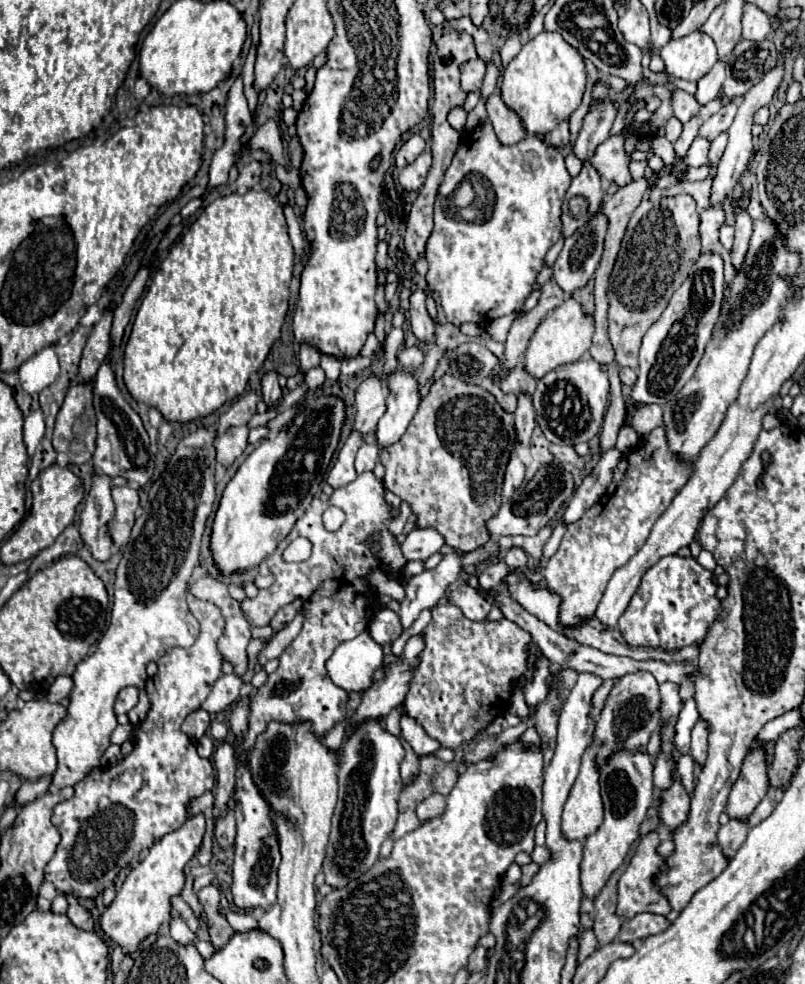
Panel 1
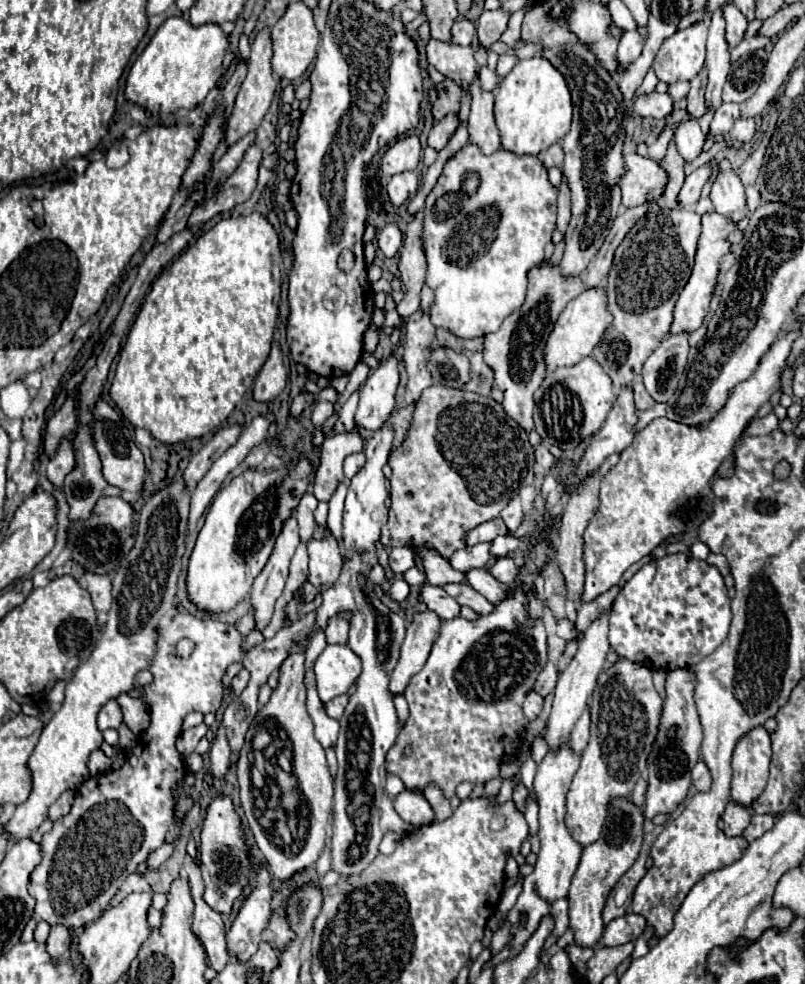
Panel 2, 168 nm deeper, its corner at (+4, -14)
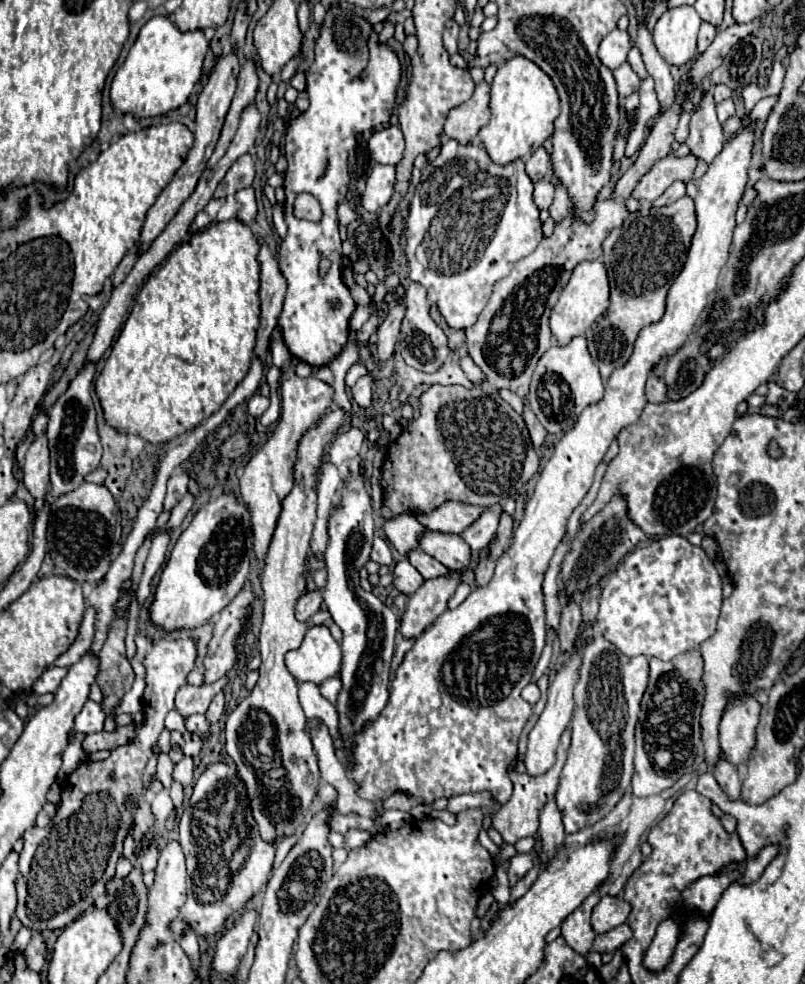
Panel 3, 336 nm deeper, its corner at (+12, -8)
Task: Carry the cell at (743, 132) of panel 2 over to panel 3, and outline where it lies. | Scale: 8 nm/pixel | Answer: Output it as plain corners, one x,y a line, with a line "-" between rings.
729,98
729,100
723,100
723,102
715,104
715,110
717,110
719,120
721,120
721,122
725,122
729,116
733,116
733,114
735,114
735,104
733,104
733,100

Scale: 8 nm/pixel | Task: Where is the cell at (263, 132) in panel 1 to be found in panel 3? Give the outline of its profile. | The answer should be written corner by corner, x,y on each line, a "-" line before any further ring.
249,154
239,156
239,160
235,160
235,164
227,170
227,176
219,182
219,188
215,190
215,196
233,196
239,188
247,188
253,184
255,178
255,166

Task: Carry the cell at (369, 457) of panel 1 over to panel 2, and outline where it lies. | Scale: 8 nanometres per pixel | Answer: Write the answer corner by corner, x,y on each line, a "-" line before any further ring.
363,452
347,456
347,458
345,458
345,464
343,464
345,478
353,478
353,476
363,468
363,462
365,462
365,454
363,454

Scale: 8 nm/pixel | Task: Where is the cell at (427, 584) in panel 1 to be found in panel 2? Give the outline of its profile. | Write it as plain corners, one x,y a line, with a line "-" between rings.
475,544
475,546
467,546
463,550
457,550
449,558
449,564
459,572
469,572
473,568
485,568
489,564
489,560
491,560
489,544

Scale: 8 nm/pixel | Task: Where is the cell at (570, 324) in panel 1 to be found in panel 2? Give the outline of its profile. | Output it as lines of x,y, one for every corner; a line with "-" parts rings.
601,286
591,288
591,290
583,290
575,300
571,300
565,306
559,320
555,322
553,332
549,334
549,338
545,342
543,358
545,358
547,372
553,372
555,368
563,368
563,366
575,366
583,358
591,356
593,348
599,344
609,322
611,322
611,314
605,304
605,290

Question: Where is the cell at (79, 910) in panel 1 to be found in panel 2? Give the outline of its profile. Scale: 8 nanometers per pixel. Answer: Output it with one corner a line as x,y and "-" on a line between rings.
55,924
47,938
47,952
53,958
63,958
71,952
71,928
65,924

